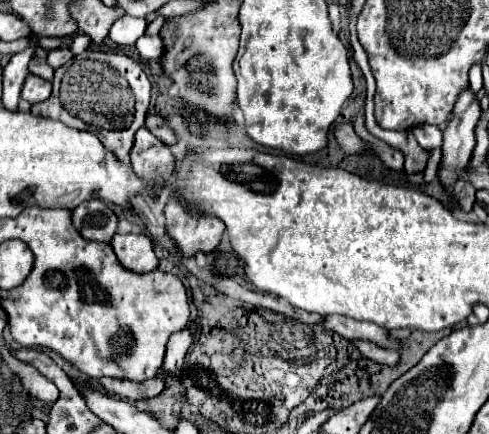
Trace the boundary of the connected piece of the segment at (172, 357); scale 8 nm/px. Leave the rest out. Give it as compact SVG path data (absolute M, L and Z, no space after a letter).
M181 330L181 334L173 334L173 338L167 344L167 354L165 354L165 372L169 376L177 376L181 378L183 374L183 364L185 364L185 354L191 346L191 334L189 330Z

